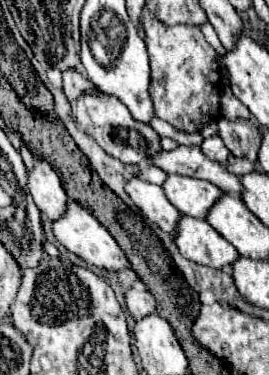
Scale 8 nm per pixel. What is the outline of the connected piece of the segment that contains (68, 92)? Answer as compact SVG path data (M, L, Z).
M65 70L63 72L63 92L71 100L79 98L83 92L91 92L93 86L87 78L83 78L77 70Z

